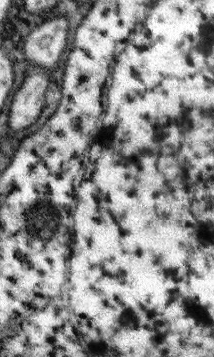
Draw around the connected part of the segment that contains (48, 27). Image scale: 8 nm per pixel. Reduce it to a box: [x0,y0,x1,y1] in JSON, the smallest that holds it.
[23,17,70,69]

